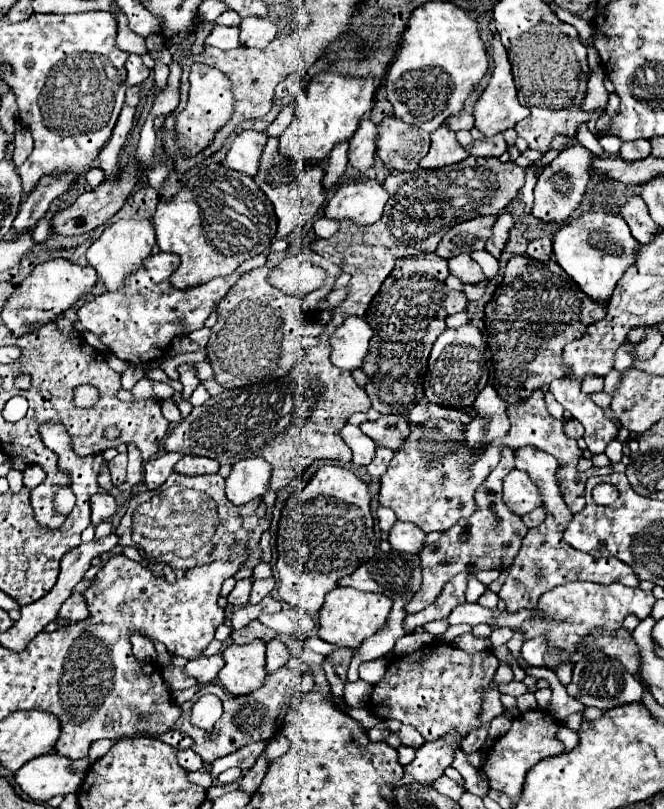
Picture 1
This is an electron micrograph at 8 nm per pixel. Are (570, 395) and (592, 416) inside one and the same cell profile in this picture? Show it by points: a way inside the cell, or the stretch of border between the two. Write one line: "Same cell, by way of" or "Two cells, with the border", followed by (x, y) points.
Same cell, by way of (577, 405)

